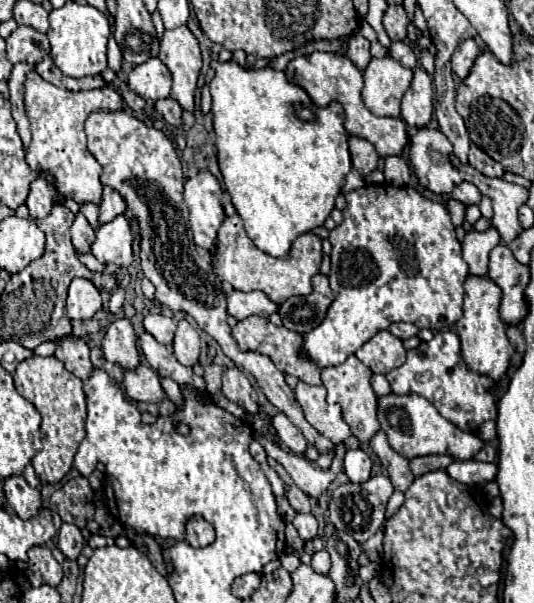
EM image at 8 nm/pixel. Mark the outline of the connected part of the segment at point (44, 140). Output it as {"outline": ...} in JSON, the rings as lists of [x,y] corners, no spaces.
{"outline":[[[30,72],[26,80],[26,94],[24,94],[24,108],[32,128],[32,142],[26,150],[26,162],[36,170],[50,170],[56,178],[58,190],[72,198],[74,202],[94,202],[100,204],[100,174],[102,168],[96,158],[86,148],[86,134],[84,134],[84,120],[88,112],[94,110],[120,110],[122,96],[112,88],[96,88],[96,90],[64,90],[56,88],[42,80],[38,72]]]}

